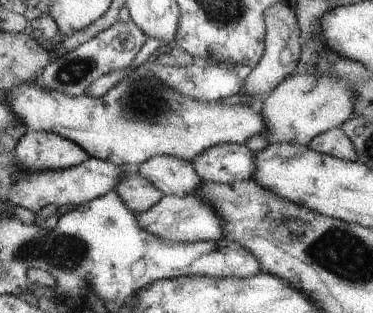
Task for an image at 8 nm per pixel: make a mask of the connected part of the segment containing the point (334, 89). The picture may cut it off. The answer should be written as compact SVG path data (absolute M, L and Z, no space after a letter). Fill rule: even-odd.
M288 75L277 87L272 89L271 94L263 100L261 115L266 125L265 132L267 141L274 143L292 143L308 146L315 136L342 125L346 120L354 118L353 92L347 81L330 75Z

